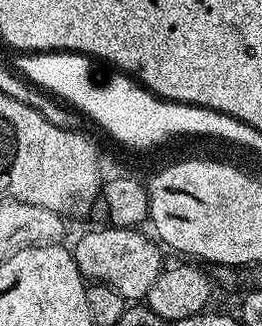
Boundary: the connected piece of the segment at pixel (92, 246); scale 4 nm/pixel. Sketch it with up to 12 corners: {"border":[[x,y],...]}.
{"border":[[140,228],[93,229],[72,246],[86,282],[140,302],[163,268]]}

